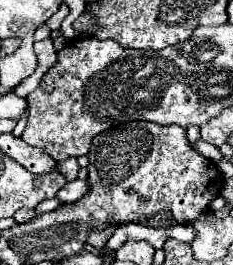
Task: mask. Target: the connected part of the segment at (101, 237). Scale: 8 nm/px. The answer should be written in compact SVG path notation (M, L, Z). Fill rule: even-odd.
M109 225L109 229L103 229L103 231L93 231L89 237L87 237L87 241L89 241L89 245L93 245L93 247L101 247L103 243L107 243L109 239L111 239L111 235L115 233L115 229L117 229L119 225Z

